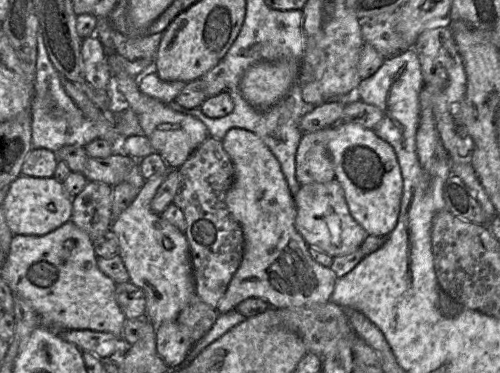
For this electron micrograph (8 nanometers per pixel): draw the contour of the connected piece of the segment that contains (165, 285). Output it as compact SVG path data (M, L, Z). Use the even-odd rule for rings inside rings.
M166 174L146 180L133 203L111 226L118 237L119 255L130 281L145 293L146 316L155 330L164 322L175 321L195 294L191 252L185 233L151 210L151 201L165 178Z

